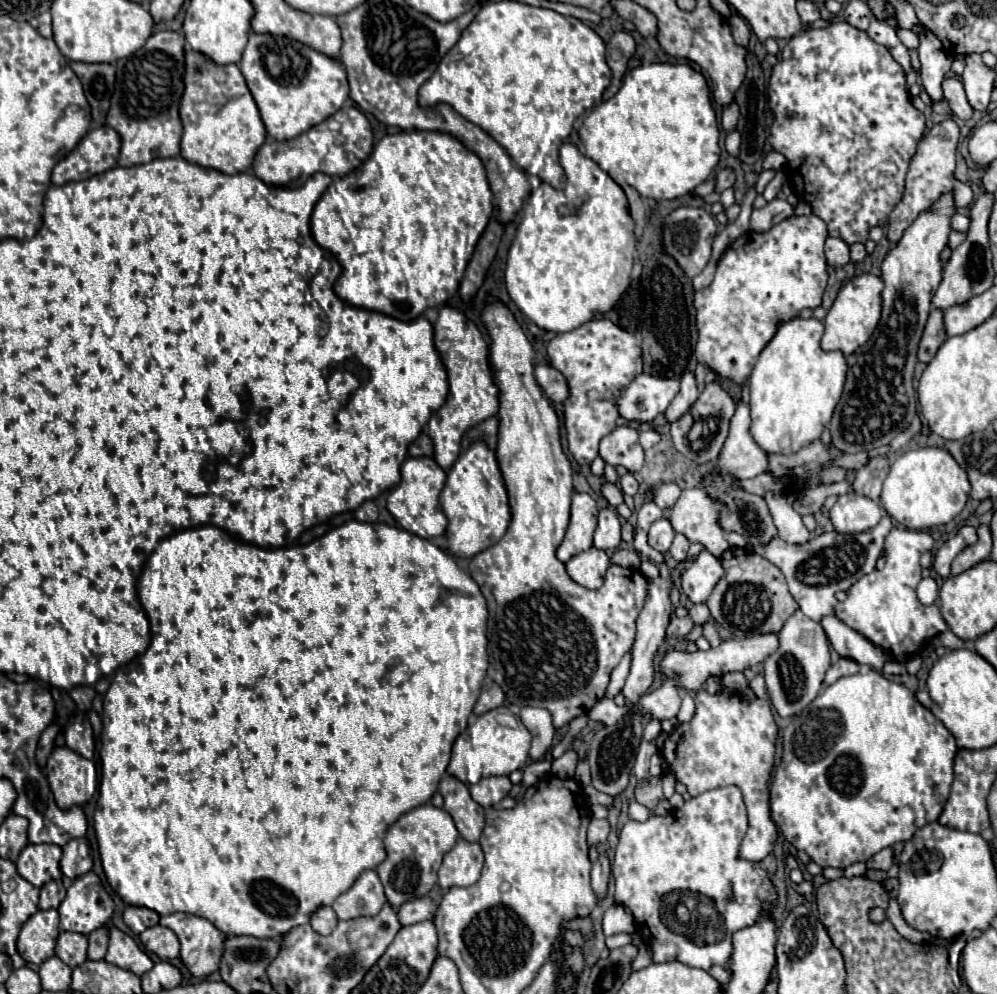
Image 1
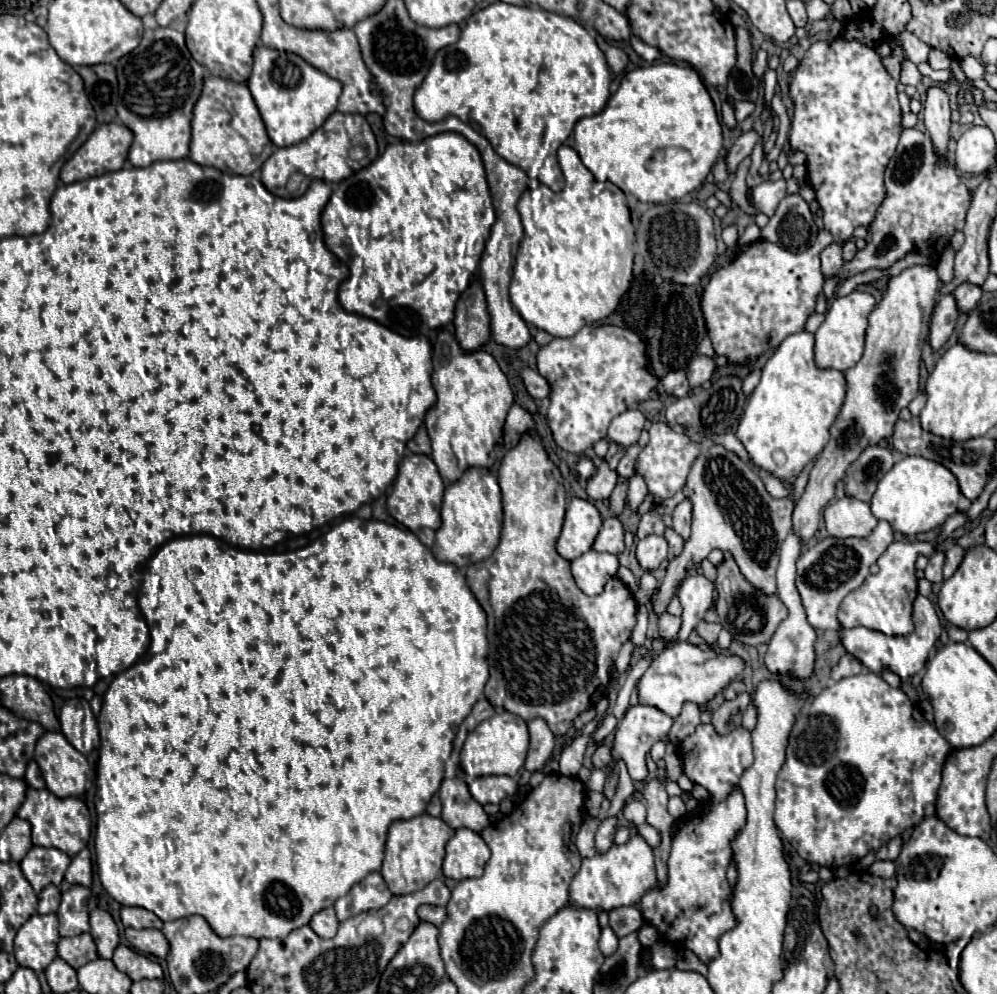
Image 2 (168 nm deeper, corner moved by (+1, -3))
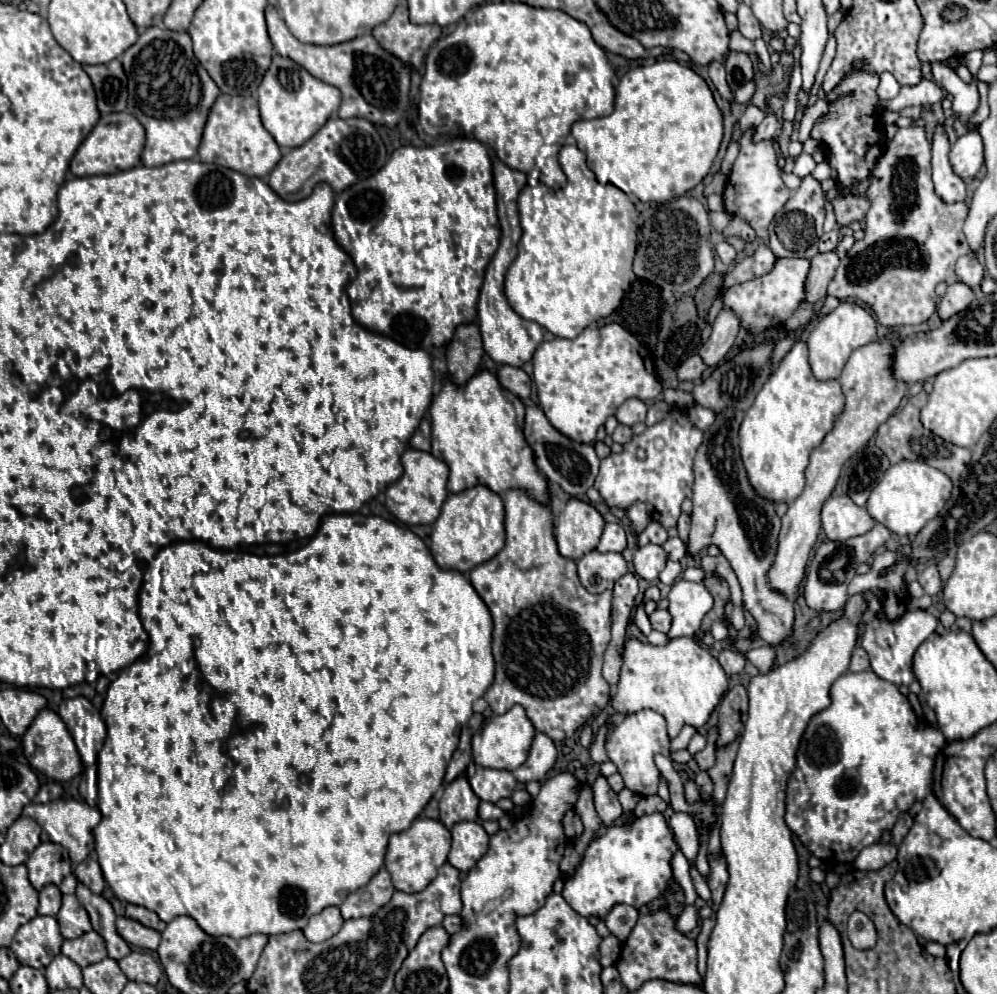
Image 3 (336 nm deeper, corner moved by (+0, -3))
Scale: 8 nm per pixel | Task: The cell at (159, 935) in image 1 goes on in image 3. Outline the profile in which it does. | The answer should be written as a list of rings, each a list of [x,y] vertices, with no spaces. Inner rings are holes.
[[[124,915],[116,917],[116,931],[126,943],[142,947],[142,949],[156,949],[160,945],[160,933],[158,931],[142,925],[140,921],[124,917]]]

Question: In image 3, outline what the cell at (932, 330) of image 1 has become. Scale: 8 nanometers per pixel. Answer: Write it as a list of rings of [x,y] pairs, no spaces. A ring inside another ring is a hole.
[[[962,281],[948,285],[946,295],[940,299],[940,305],[938,305],[940,319],[948,319],[948,317],[968,309],[968,305],[974,301],[974,297],[976,297],[976,293],[968,285],[962,285]]]

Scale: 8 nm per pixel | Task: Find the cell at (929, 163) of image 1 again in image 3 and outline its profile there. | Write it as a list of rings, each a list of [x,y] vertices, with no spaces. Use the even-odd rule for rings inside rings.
[[[920,125],[898,129],[892,143],[882,155],[882,161],[874,167],[874,177],[870,177],[870,189],[866,189],[866,197],[870,201],[870,209],[866,213],[866,229],[864,239],[856,241],[850,249],[848,257],[840,261],[840,267],[834,273],[834,279],[828,285],[828,295],[838,297],[840,301],[852,299],[866,305],[872,315],[884,327],[904,327],[904,325],[920,325],[930,319],[936,311],[938,297],[934,293],[936,285],[946,281],[952,283],[954,263],[958,257],[970,251],[968,241],[962,233],[964,219],[968,215],[966,203],[944,203],[936,193],[930,179],[930,143],[926,139],[926,131]]]

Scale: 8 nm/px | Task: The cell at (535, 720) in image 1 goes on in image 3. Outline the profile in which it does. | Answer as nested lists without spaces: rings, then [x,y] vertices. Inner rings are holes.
[[[536,733],[534,745],[530,749],[530,757],[514,771],[514,777],[520,783],[528,781],[544,781],[546,773],[554,767],[556,761],[556,747],[550,737],[544,733]]]

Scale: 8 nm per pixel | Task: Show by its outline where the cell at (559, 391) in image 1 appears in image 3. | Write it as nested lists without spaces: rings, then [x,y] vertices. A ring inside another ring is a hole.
[[[502,365],[496,371],[496,377],[498,377],[498,381],[502,381],[504,389],[510,389],[510,393],[518,395],[520,399],[530,397],[530,377],[522,369],[516,369],[516,367],[510,367],[510,365]]]

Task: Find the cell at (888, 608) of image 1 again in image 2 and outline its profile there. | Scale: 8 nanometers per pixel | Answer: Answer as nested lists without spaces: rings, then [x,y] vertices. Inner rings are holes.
[[[893,541],[885,553],[879,557],[879,573],[869,575],[861,587],[851,591],[841,607],[839,607],[839,621],[843,627],[857,627],[863,625],[873,631],[881,631],[889,637],[909,635],[915,629],[913,623],[913,601],[917,597],[917,577],[915,577],[915,561],[919,555],[931,557],[935,553],[931,543],[923,541]]]

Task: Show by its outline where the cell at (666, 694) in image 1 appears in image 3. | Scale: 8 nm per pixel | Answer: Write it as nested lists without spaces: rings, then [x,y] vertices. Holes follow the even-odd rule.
[[[644,709],[640,713],[624,717],[624,721],[620,725],[616,725],[614,731],[608,733],[606,743],[604,743],[608,759],[618,767],[624,787],[628,787],[632,793],[636,793],[640,797],[656,795],[662,775],[660,775],[658,767],[654,765],[654,755],[656,753],[668,755],[670,753],[668,747],[670,747],[670,737],[666,733],[666,719],[652,709]]]

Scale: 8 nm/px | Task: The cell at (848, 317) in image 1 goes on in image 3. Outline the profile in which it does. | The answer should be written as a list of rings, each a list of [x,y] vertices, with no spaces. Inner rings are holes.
[[[842,301],[830,315],[822,317],[804,339],[808,345],[808,361],[814,377],[822,381],[838,379],[850,353],[858,347],[868,345],[874,339],[876,339],[876,319],[870,315],[870,311],[860,307],[858,303]]]

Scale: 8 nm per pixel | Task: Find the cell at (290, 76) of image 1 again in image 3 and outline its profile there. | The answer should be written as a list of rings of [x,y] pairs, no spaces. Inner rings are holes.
[[[274,55],[270,69],[266,71],[258,87],[258,105],[264,127],[272,133],[282,149],[292,149],[306,143],[340,107],[340,91],[316,77],[292,59]]]

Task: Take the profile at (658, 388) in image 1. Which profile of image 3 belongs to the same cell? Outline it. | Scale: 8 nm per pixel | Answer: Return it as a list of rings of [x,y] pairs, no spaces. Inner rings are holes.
[[[692,355],[692,357],[688,357],[688,359],[680,365],[680,369],[678,369],[678,379],[680,379],[680,381],[700,379],[700,375],[702,375],[704,369],[706,369],[706,363],[702,361],[702,357]]]

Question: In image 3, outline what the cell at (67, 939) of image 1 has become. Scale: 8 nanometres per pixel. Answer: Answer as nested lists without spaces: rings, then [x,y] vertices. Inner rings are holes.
[[[88,931],[82,937],[64,941],[62,953],[66,957],[70,957],[74,963],[78,963],[80,967],[88,967],[88,965],[98,963],[98,961],[108,957],[106,943],[96,931]]]

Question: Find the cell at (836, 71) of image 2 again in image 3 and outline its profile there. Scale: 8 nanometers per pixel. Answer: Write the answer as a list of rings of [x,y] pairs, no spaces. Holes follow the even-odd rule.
[[[854,71],[842,79],[842,83],[828,93],[828,99],[838,99],[834,105],[830,105],[830,111],[816,121],[812,129],[812,137],[822,141],[828,153],[828,161],[838,173],[838,183],[840,185],[850,185],[854,179],[860,179],[860,185],[852,191],[852,195],[846,195],[846,199],[836,199],[832,201],[834,211],[836,211],[836,221],[838,225],[846,227],[850,221],[860,221],[864,219],[870,201],[862,195],[868,189],[868,181],[872,175],[872,169],[876,167],[878,159],[884,153],[884,137],[878,127],[878,75],[868,73],[868,71]]]

